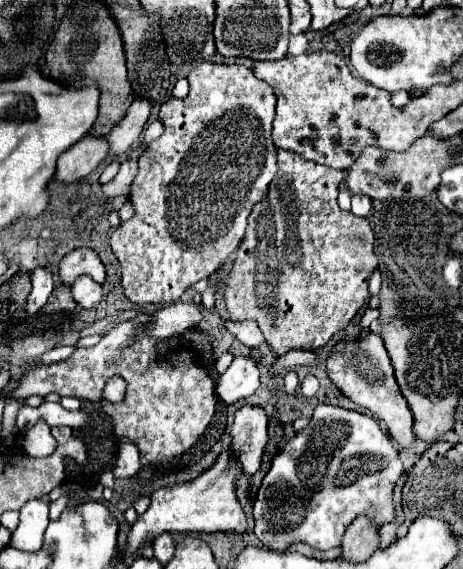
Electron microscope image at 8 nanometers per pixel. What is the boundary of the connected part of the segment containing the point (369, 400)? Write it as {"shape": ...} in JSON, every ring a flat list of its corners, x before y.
{"shape":[[372,332,364,338,336,344,332,348,330,356,326,358,326,366,328,366,328,376,342,390,342,394,346,394,352,402,368,408,378,420,382,420,386,424,388,432,392,434,392,438,396,438,402,448,408,448,418,440,416,432,412,428,412,424,414,424,412,410,408,408,408,402,404,400,404,396,400,392,388,352,378,334]]}

